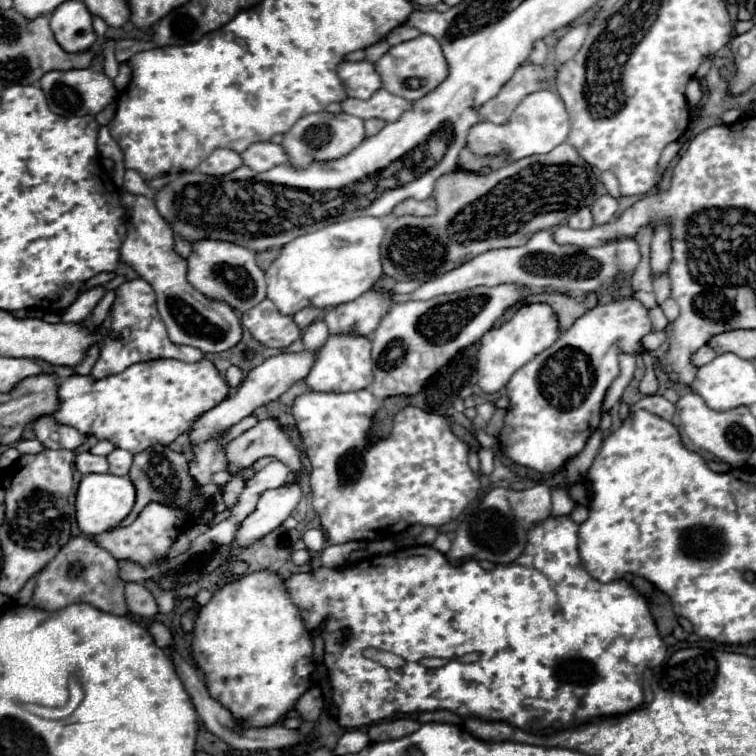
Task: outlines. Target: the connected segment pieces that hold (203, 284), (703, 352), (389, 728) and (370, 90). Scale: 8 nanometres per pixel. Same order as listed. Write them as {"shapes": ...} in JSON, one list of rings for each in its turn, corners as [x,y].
{"shapes":[[[[194,242],[192,254],[188,256],[188,282],[202,294],[228,302],[238,312],[246,312],[266,298],[264,272],[256,262],[256,254],[252,250],[244,250],[244,246],[232,246],[230,242]]],[[[702,346],[694,356],[692,356],[692,362],[696,364],[696,366],[704,366],[704,364],[708,364],[710,360],[714,360],[716,358],[716,352],[710,348],[710,346]]],[[[398,718],[398,720],[388,720],[388,722],[378,722],[368,728],[368,736],[372,742],[384,742],[384,740],[396,740],[404,738],[420,728],[420,722],[410,720],[410,718]]],[[[342,62],[338,66],[338,76],[350,98],[368,100],[382,86],[372,62]]]]}

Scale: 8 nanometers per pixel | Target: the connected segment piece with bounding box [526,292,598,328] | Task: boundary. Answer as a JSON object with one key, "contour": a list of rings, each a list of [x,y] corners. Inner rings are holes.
{"contour":[[[540,292],[540,294],[530,294],[526,298],[526,302],[546,302],[546,304],[550,304],[556,310],[556,314],[558,314],[560,328],[568,328],[586,310],[590,310],[590,308],[594,308],[598,304],[598,294],[590,292],[588,296],[574,298],[574,296],[558,294],[558,292]]]}

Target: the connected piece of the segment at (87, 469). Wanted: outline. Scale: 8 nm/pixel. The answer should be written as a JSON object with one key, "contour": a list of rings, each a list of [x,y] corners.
{"contour":[[[82,452],[76,456],[76,468],[80,474],[108,472],[108,460],[104,456],[94,456],[90,452]]]}

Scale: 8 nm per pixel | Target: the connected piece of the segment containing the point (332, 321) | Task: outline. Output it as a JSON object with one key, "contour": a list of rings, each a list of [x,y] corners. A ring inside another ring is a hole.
{"contour":[[[386,288],[368,290],[354,302],[340,304],[324,314],[324,320],[330,328],[330,334],[364,334],[370,336],[380,318],[392,308],[392,296]]]}

